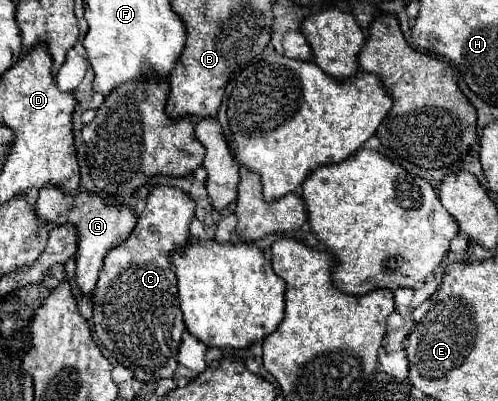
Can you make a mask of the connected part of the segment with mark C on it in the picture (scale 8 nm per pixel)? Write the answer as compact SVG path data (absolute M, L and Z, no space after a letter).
M155 187L147 205L127 241L119 247L111 249L105 255L103 269L93 293L93 329L101 345L109 351L109 355L123 367L133 371L137 381L159 381L165 377L173 377L177 369L177 353L181 345L181 335L185 331L179 299L177 299L177 279L171 269L171 255L185 247L191 239L189 225L195 217L195 203L175 187Z

